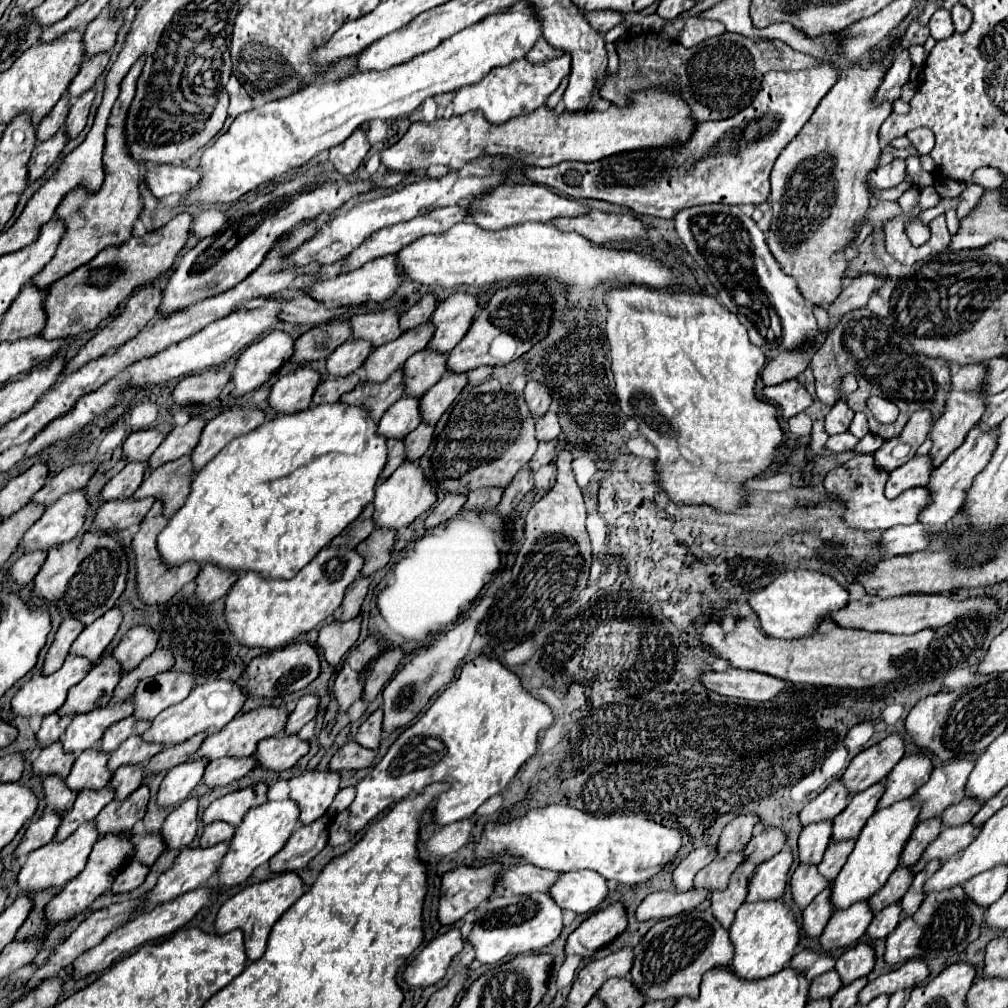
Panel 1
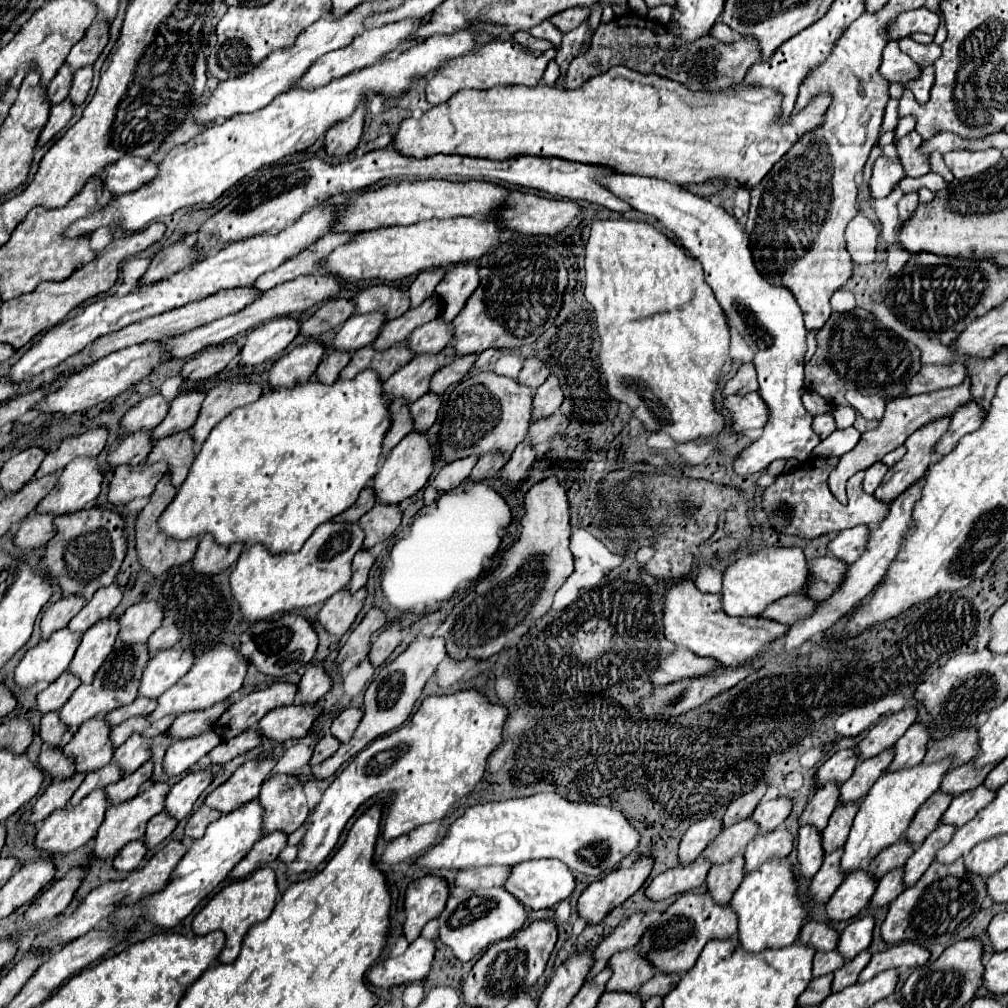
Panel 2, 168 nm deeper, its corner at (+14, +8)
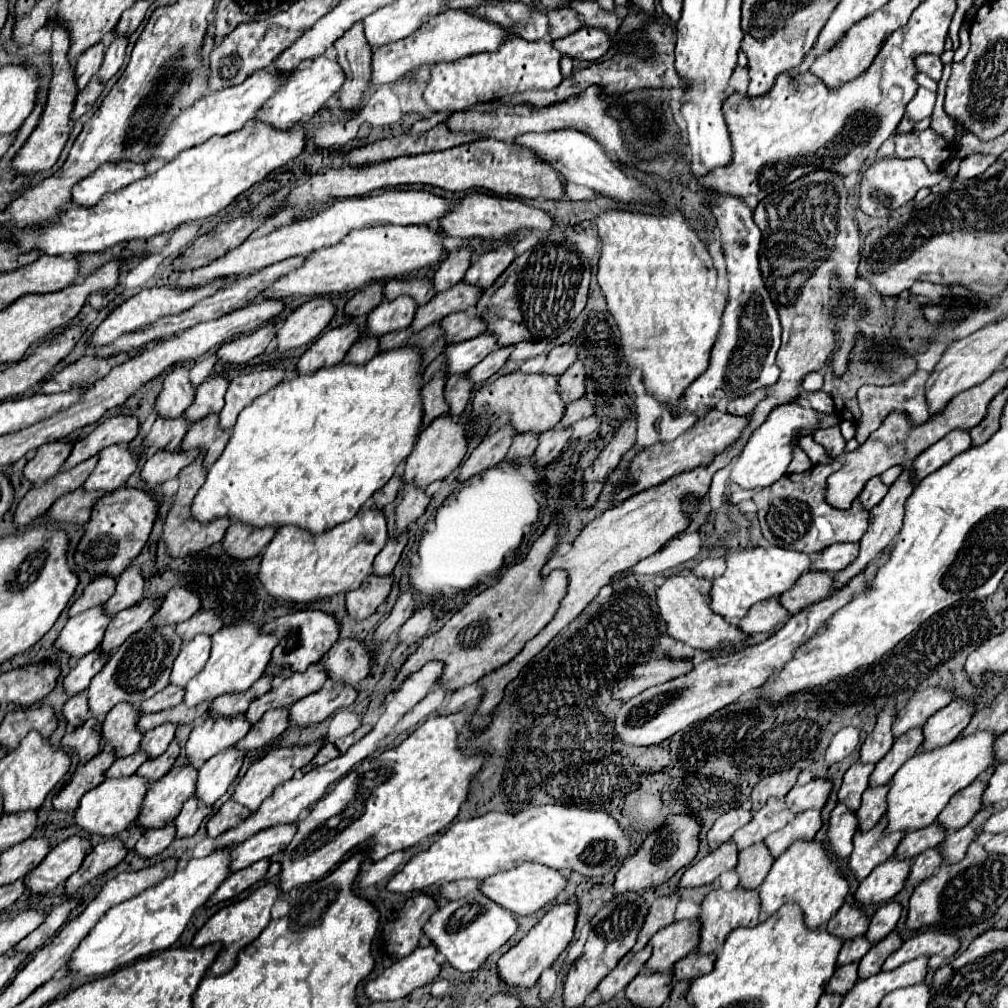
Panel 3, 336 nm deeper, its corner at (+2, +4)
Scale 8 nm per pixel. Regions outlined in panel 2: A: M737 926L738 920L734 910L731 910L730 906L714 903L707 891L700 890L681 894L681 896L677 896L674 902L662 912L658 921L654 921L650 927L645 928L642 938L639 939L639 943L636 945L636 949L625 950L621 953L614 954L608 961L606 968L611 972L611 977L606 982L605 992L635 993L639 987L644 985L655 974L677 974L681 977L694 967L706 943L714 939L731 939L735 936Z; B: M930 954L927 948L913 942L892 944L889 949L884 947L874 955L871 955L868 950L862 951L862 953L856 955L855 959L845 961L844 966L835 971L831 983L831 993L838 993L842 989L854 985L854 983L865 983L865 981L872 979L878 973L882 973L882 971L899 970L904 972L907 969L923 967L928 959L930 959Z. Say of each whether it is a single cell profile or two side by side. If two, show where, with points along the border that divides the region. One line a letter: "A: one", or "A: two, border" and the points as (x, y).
A: two, border (636, 949), (636, 952), (654, 969), (655, 973)
B: two, border (872, 955), (859, 972), (857, 982)

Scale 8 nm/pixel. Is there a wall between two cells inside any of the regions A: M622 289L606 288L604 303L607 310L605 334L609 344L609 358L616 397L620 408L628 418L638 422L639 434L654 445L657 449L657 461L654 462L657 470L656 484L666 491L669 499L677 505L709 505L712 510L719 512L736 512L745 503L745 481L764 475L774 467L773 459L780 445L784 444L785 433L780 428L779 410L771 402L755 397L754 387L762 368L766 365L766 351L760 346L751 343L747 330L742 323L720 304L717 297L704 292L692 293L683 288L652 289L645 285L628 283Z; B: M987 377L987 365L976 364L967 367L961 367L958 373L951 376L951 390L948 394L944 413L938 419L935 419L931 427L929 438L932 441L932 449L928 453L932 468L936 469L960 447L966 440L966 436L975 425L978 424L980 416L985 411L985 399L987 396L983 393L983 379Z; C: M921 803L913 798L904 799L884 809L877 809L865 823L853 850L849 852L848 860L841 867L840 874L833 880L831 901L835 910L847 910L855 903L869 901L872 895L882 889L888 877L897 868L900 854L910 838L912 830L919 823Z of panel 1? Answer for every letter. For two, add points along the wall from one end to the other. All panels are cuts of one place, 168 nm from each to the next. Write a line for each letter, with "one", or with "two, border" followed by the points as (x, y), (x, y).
A: one
B: one
C: one

